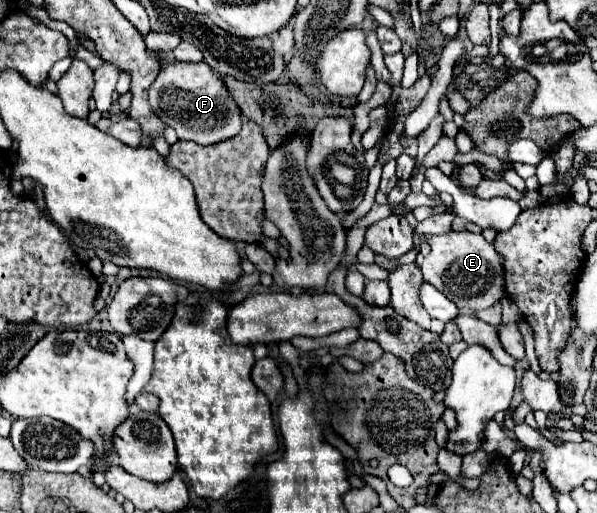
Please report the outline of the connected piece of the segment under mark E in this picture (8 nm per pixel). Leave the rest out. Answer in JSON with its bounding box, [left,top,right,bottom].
[421,230,505,312]

